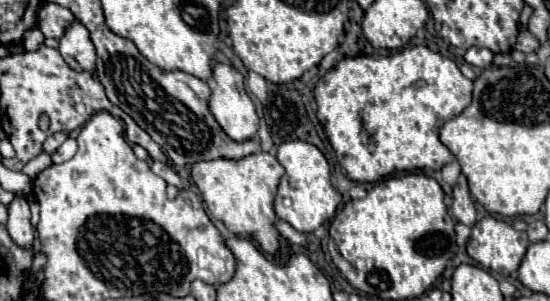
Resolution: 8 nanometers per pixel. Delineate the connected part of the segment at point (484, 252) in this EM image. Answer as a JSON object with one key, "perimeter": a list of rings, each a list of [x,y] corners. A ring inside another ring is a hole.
{"perimeter":[[[485,216],[473,226],[467,254],[483,268],[509,276],[519,268],[529,244],[525,232],[517,232],[511,224]]]}

